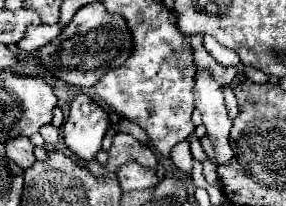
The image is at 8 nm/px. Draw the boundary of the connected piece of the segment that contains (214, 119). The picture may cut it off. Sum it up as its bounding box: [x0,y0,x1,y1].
[194,71,234,165]

